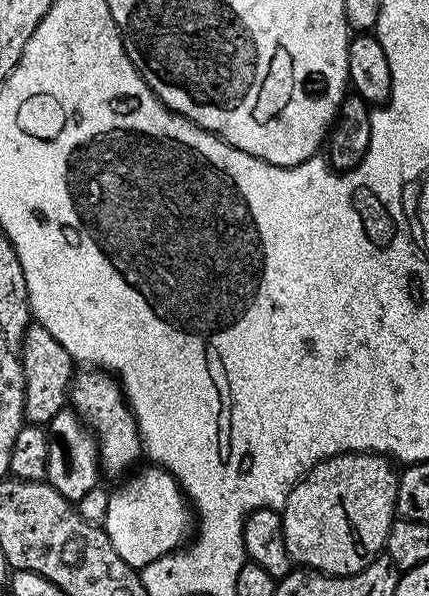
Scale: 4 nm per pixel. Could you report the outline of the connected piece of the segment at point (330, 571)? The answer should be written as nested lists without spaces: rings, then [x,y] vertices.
[[[340,452],[337,456],[328,456],[319,460],[314,467],[306,471],[305,476],[295,484],[294,489],[288,494],[286,505],[281,508],[282,529],[284,530],[284,546],[288,550],[291,561],[306,570],[323,572],[325,576],[354,576],[360,570],[383,555],[388,538],[388,530],[394,525],[396,519],[396,490],[398,477],[395,469],[390,469],[391,461],[385,455],[376,452]]]

